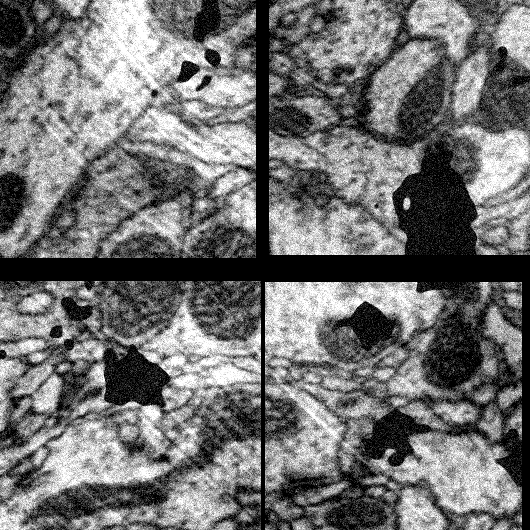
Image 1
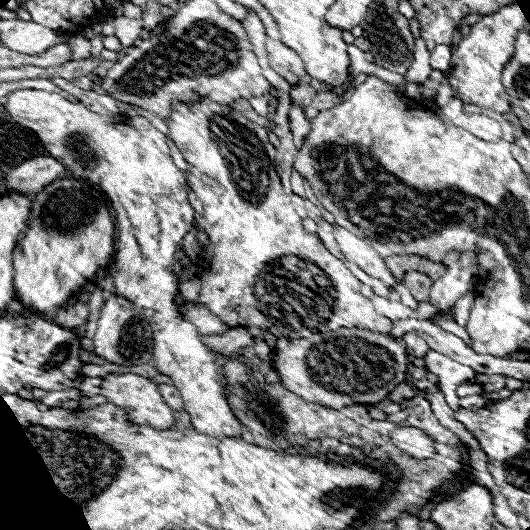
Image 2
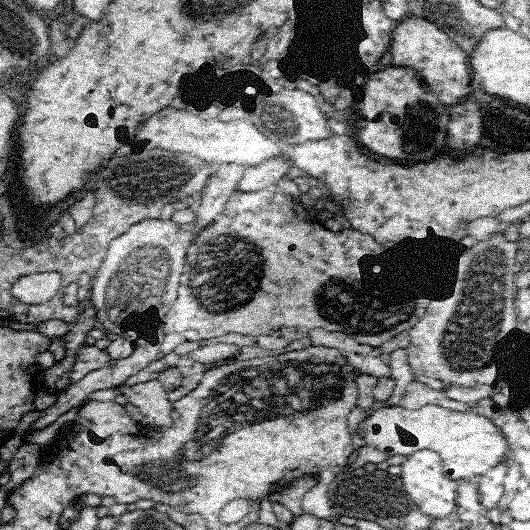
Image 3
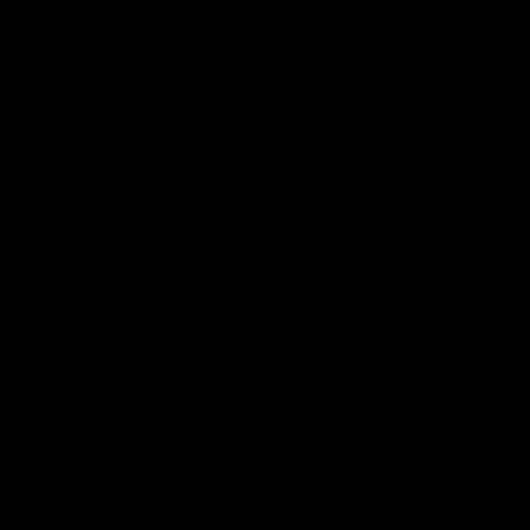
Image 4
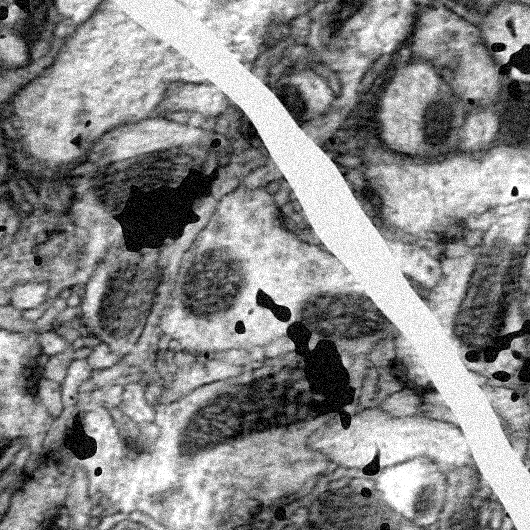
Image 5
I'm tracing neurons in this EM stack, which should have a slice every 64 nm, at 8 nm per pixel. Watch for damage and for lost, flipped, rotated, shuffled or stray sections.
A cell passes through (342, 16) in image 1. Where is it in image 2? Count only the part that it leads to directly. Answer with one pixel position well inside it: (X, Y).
(28, 354)

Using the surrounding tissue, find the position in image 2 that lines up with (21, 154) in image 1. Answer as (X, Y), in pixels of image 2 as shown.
(305, 508)

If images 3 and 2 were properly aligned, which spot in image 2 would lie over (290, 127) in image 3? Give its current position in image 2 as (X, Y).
(131, 332)

